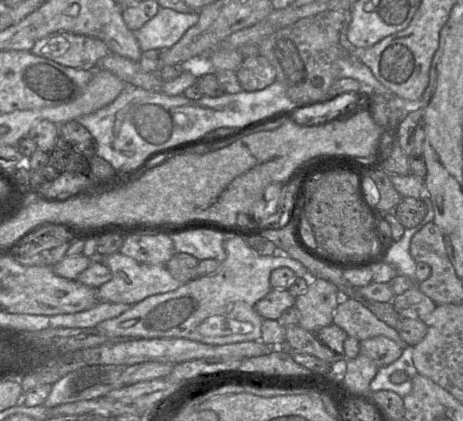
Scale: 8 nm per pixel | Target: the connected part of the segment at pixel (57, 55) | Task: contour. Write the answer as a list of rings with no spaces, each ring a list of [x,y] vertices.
[[[71,32],[49,34],[38,40],[30,51],[35,55],[51,59],[63,66],[83,70],[95,70],[101,59],[110,53],[110,49],[101,39]]]

